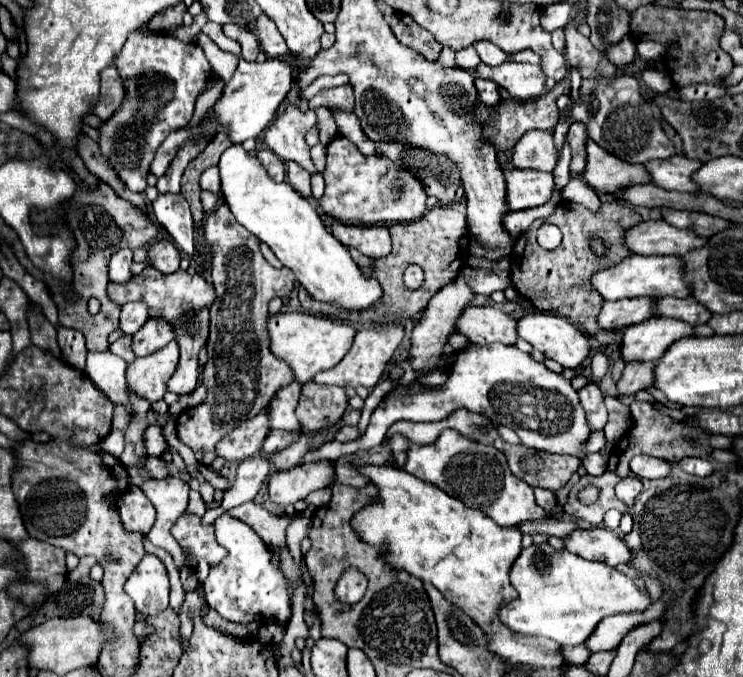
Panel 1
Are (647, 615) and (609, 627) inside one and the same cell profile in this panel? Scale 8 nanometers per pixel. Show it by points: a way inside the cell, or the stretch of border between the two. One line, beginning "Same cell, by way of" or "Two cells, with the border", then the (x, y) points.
Same cell, by way of (628, 620)

